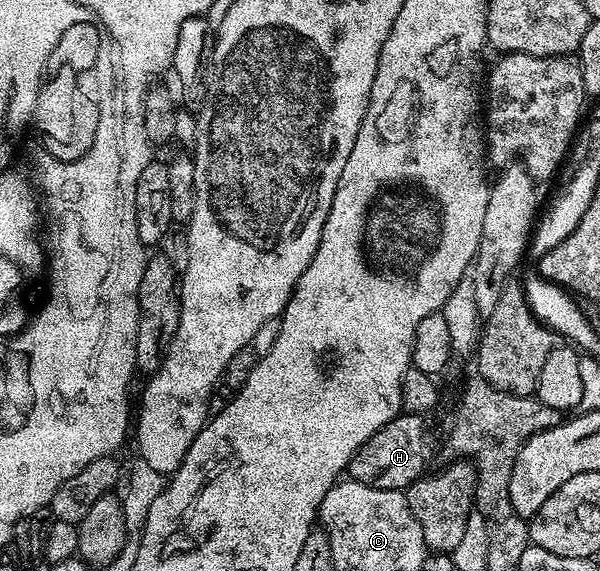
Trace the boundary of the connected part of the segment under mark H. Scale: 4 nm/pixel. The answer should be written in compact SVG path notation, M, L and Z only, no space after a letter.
M407 414L386 422L386 426L382 426L382 430L378 430L378 434L374 434L374 438L365 442L354 458L350 458L347 475L378 490L406 490L429 471L428 463L436 452L436 440L428 429L428 422L423 416Z

